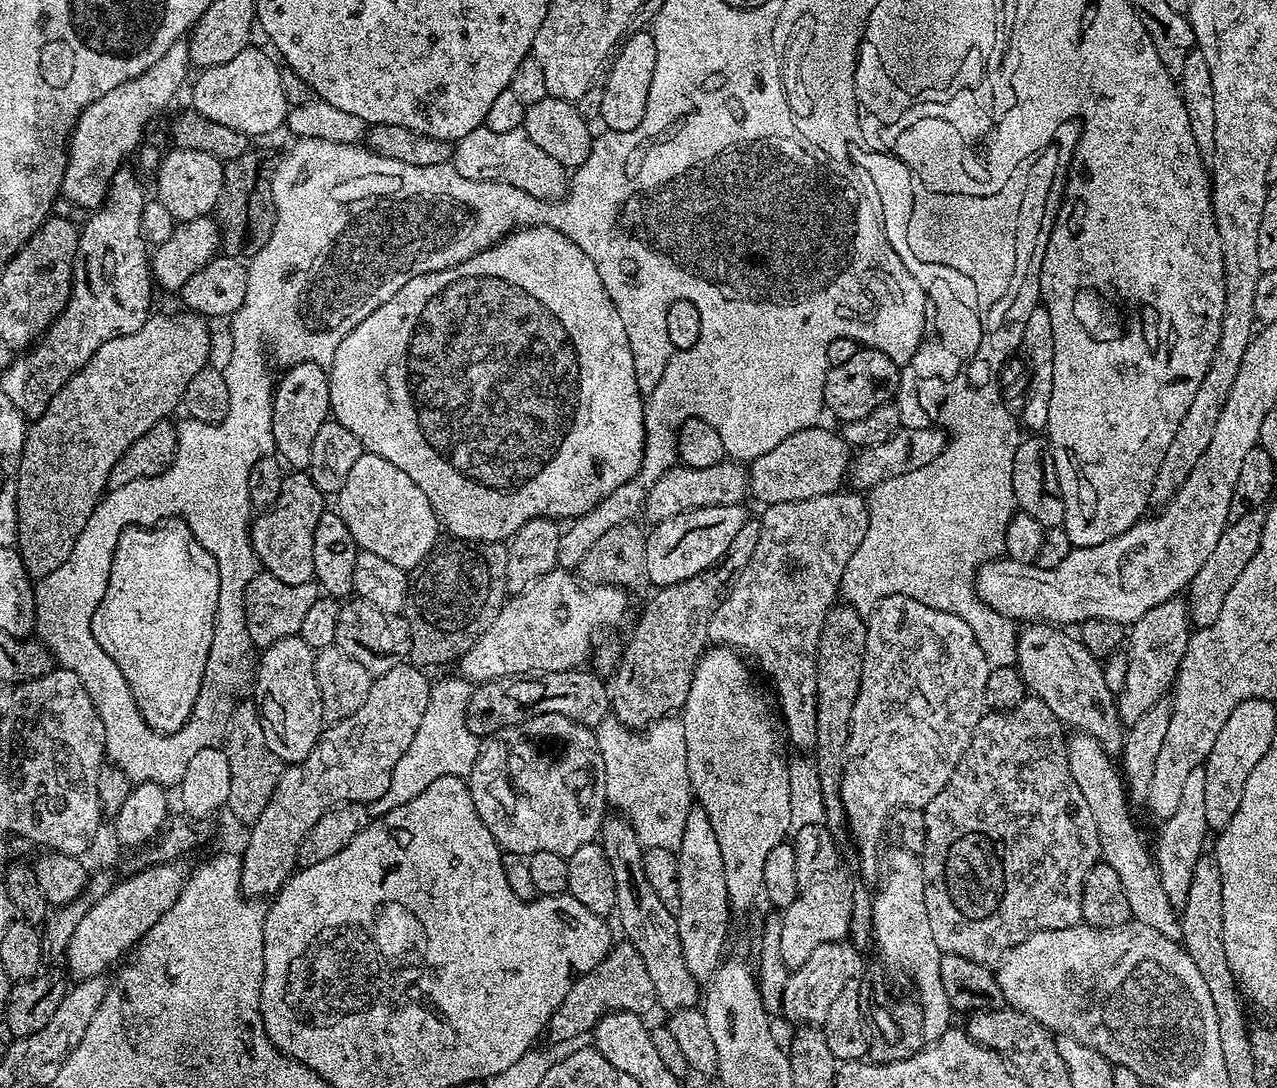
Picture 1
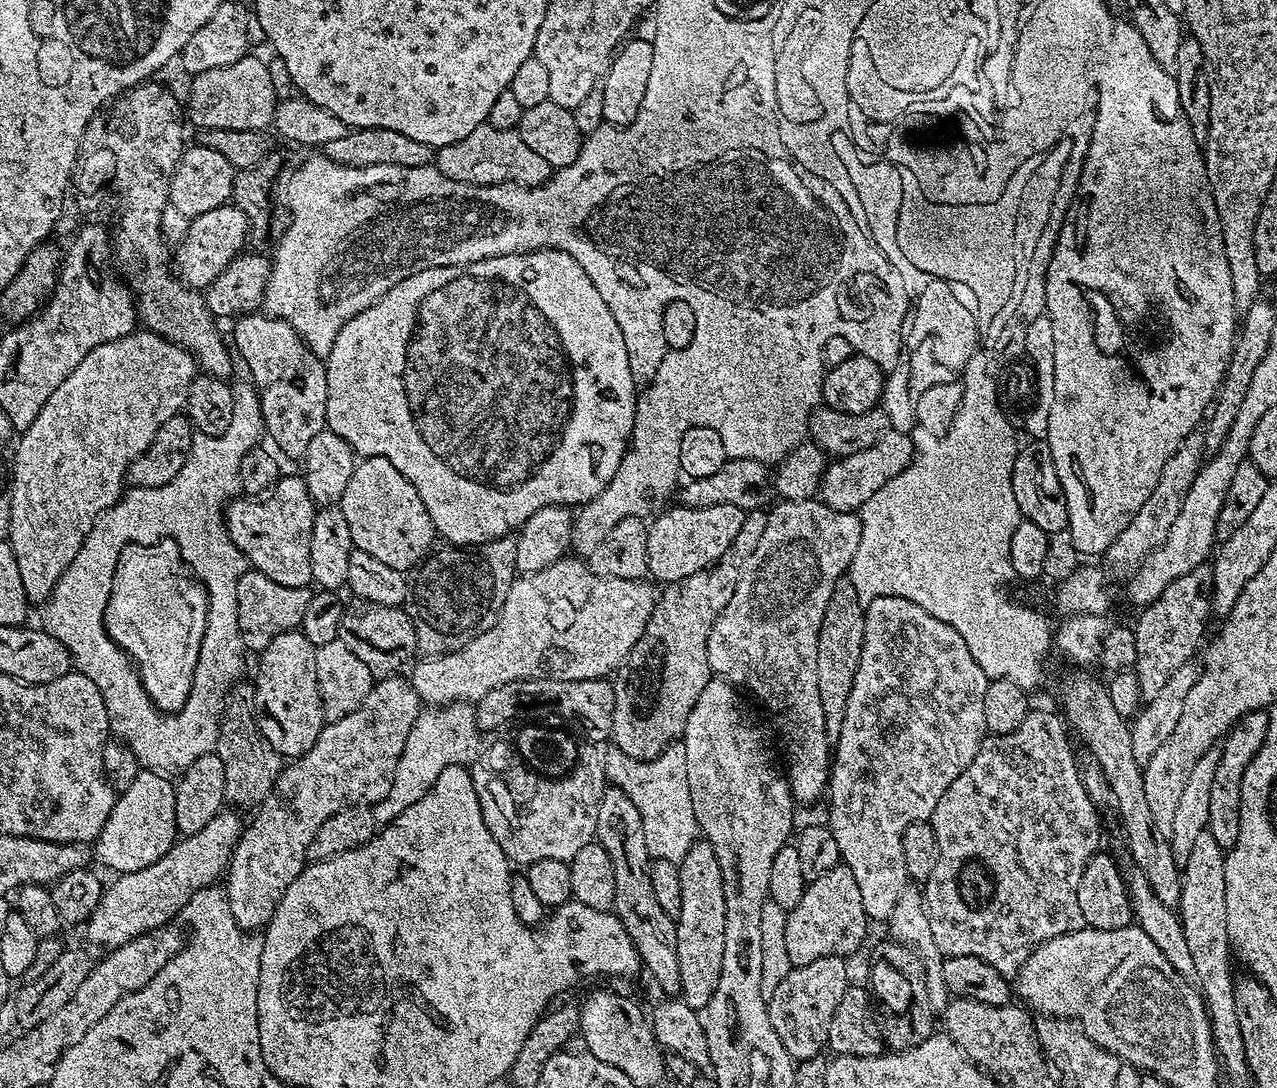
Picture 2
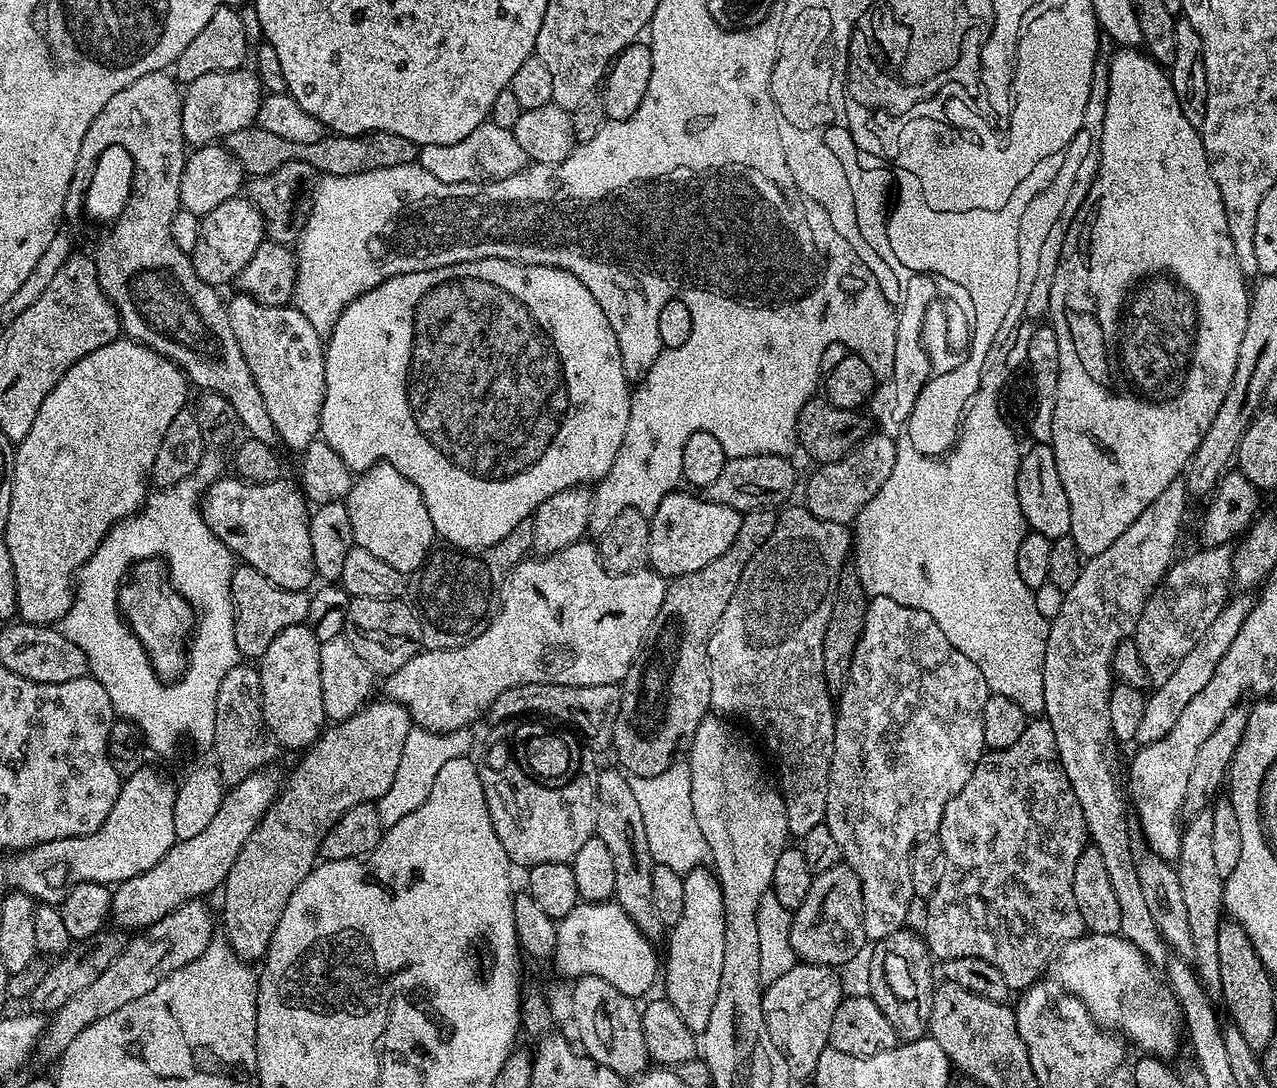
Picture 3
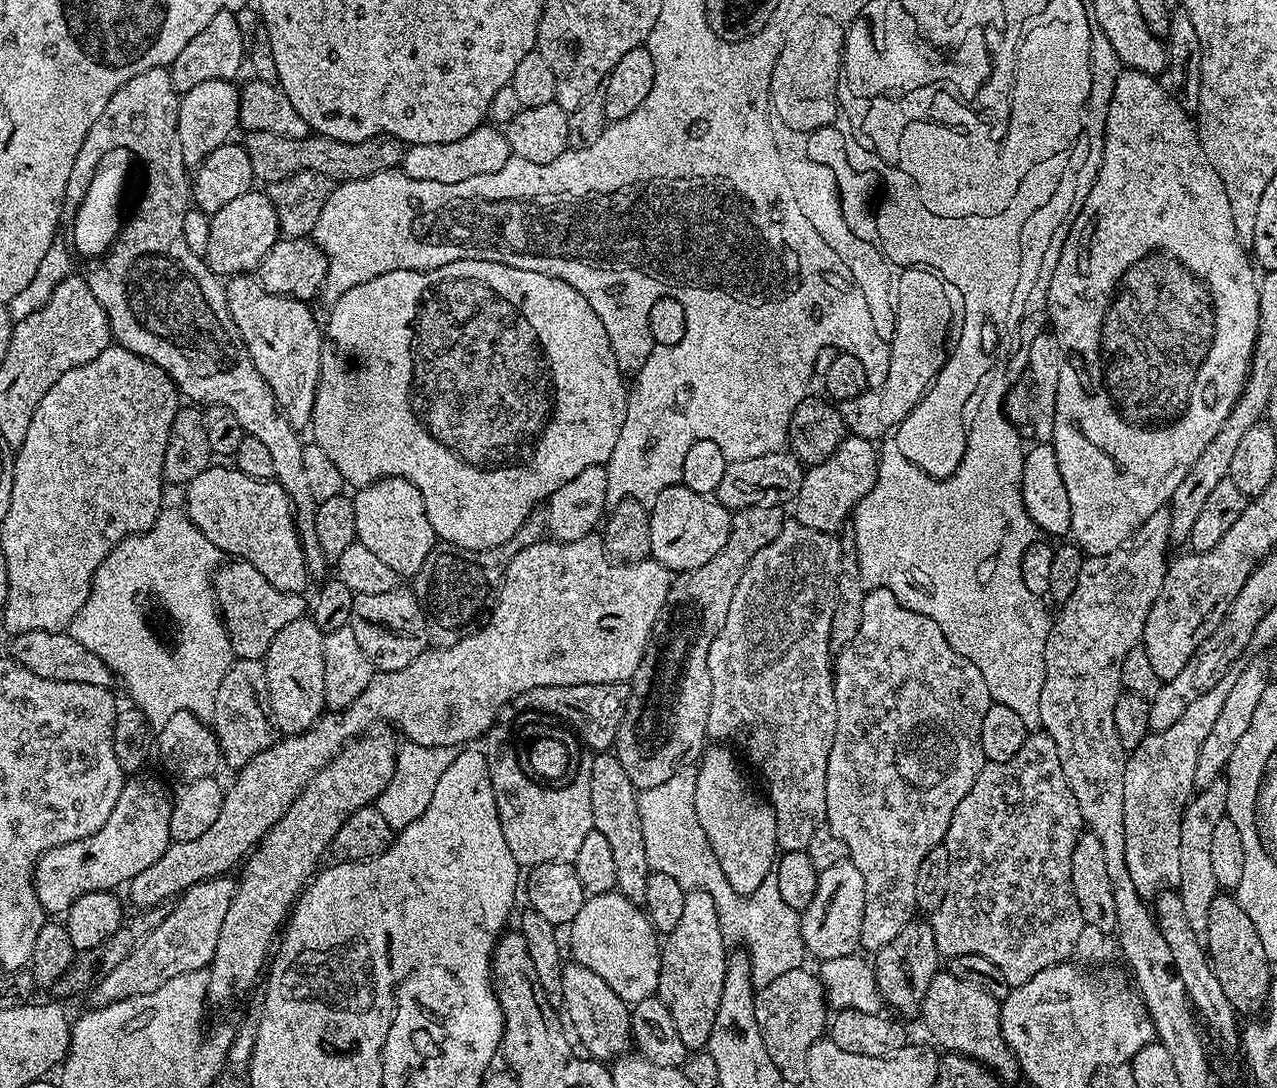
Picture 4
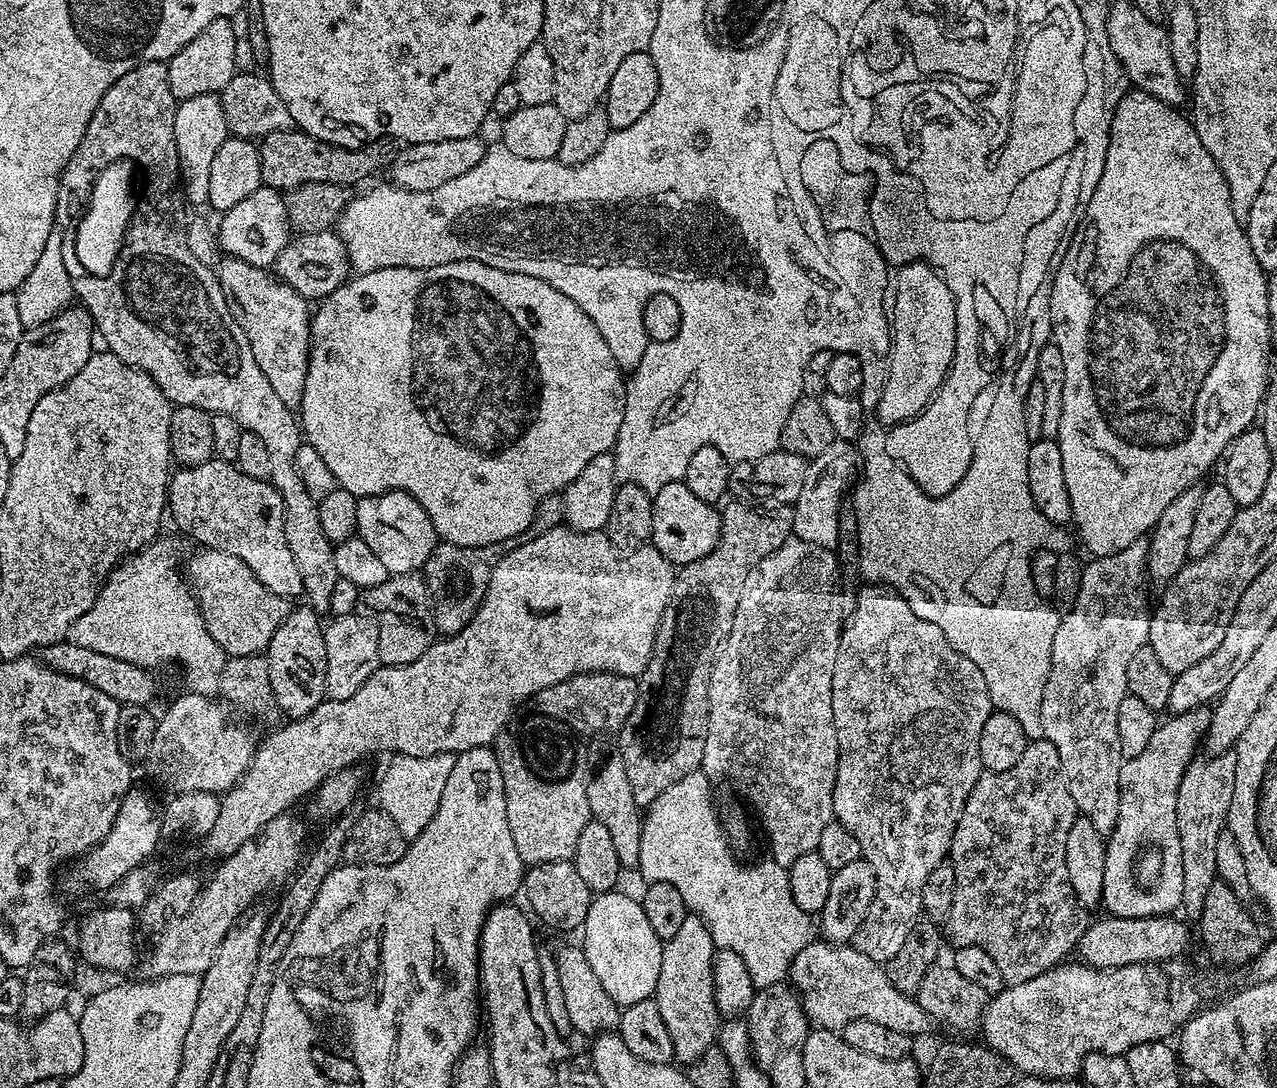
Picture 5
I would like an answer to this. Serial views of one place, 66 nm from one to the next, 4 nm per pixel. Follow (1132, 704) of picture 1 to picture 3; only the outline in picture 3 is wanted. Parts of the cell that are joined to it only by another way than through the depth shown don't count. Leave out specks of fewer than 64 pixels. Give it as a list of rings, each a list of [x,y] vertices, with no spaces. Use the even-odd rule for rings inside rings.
[[[1223,544],[1217,548],[1201,547],[1200,552],[1192,552],[1185,560],[1177,559],[1168,573],[1160,579],[1160,585],[1150,594],[1146,606],[1142,610],[1142,618],[1138,618],[1138,626],[1134,633],[1138,658],[1142,658],[1142,666],[1146,666],[1146,674],[1153,685],[1167,682],[1170,674],[1178,670],[1178,665],[1182,663],[1182,658],[1194,650],[1198,638],[1206,634],[1210,622],[1218,618],[1218,614],[1228,603],[1232,583],[1232,544]]]

